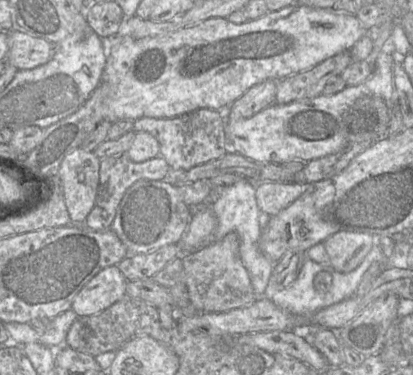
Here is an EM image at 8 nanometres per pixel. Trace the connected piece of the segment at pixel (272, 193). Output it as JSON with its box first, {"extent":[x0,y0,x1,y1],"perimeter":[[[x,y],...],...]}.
{"extent":[255,182,306,216],"perimeter":[[[265,182],[255,185],[258,208],[270,216],[277,215],[288,207],[303,194],[306,188],[306,185],[294,182]]]}

